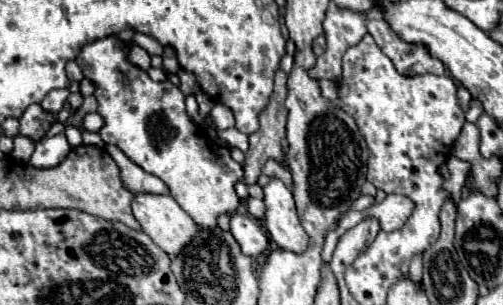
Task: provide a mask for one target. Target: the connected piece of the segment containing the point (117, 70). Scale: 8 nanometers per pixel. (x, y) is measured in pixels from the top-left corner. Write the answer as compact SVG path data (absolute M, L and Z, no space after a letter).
M109 36L109 40L95 40L93 44L87 44L77 56L77 64L83 70L85 78L89 78L95 84L95 98L99 102L97 112L105 122L99 130L99 136L105 144L119 146L145 172L161 178L169 186L171 196L199 226L213 228L213 224L217 224L219 214L231 216L237 210L239 198L233 192L233 184L243 178L243 168L229 156L227 148L217 146L205 136L201 128L193 124L185 110L185 98L175 84L171 84L169 80L153 82L147 76L147 72L133 68L133 64L125 60L125 52L129 50L129 46L131 44L123 44L115 36Z

